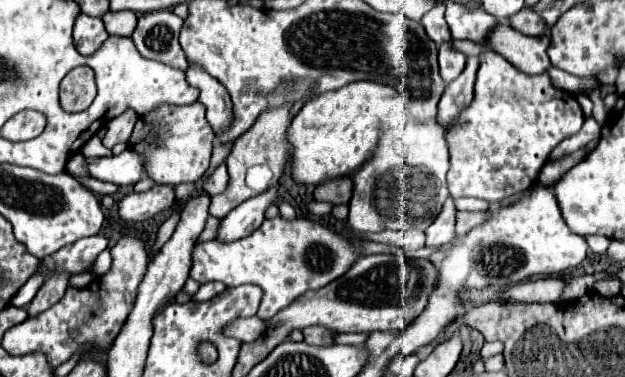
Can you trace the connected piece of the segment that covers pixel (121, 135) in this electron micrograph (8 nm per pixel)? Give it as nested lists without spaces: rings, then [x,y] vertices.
[[[128,109],[122,115],[108,121],[108,125],[106,125],[108,131],[106,131],[104,139],[102,139],[103,145],[106,145],[108,149],[112,149],[116,143],[128,143],[136,121],[138,121],[138,115],[132,109]]]

